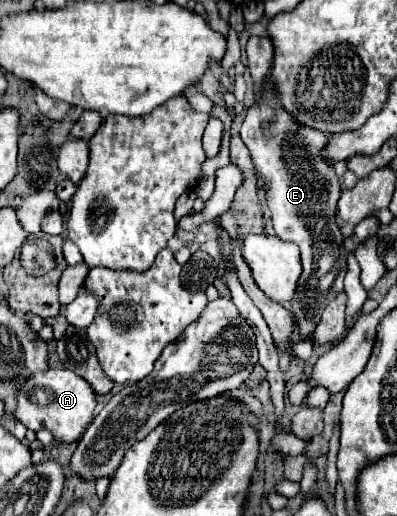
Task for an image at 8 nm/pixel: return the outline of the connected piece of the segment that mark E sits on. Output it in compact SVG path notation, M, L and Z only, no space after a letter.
M267 79L261 107L247 111L241 125L241 139L251 151L255 169L267 183L265 201L277 237L295 243L301 251L303 273L301 281L297 281L297 295L291 301L291 313L297 333L303 339L313 339L323 309L339 291L343 291L343 277L347 273L347 251L343 247L343 235L335 223L335 207L341 187L333 167L321 159L329 135L295 123L291 115L281 109L273 83Z

